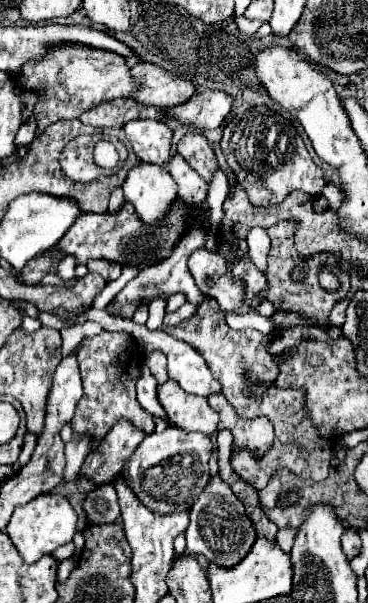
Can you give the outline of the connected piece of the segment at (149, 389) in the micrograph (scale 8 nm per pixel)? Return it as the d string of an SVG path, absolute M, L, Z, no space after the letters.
M143 357L140 366L139 380L137 380L137 400L139 404L153 414L155 418L163 418L167 422L167 426L173 426L173 422L169 422L169 416L165 414L161 402L157 402L157 380L151 376L147 366L146 357Z

